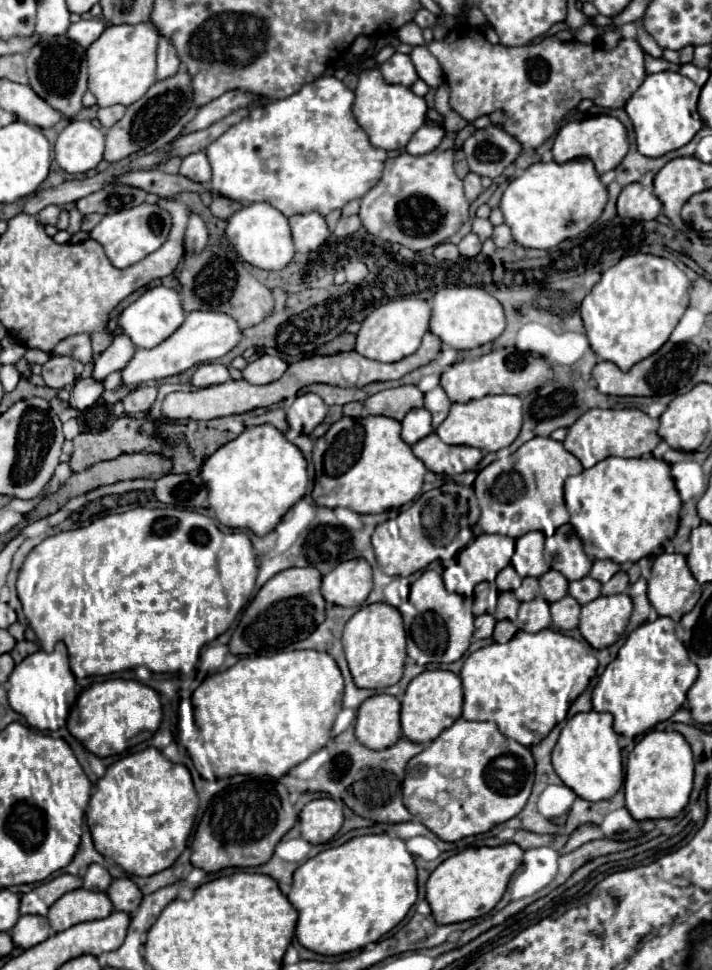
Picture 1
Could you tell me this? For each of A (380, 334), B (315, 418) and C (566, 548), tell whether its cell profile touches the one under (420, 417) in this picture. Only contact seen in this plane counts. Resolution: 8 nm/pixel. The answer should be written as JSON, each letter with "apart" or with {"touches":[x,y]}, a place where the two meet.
{"A":"apart","B":"apart","C":"apart"}

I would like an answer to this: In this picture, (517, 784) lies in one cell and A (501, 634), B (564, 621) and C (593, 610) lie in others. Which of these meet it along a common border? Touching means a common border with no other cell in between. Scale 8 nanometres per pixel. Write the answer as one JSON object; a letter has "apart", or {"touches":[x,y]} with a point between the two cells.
{"A":"apart","B":"apart","C":"apart"}

